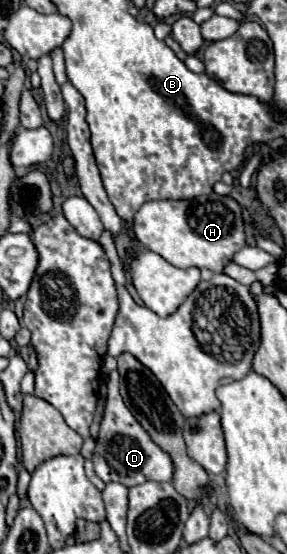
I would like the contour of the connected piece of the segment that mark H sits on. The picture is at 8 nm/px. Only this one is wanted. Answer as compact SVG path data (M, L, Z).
M210 193L210 197L194 197L190 201L146 201L136 211L132 229L142 249L158 253L170 265L180 269L206 267L222 271L246 241L240 205L232 197L220 197L216 193Z

